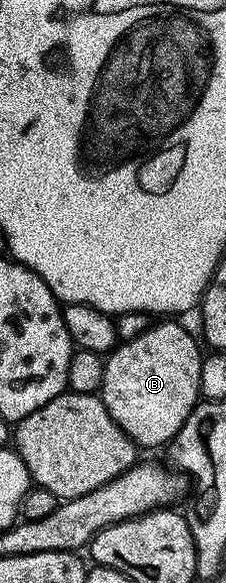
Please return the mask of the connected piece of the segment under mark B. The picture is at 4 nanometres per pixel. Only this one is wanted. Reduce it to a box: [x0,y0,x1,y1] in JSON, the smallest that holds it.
[100,321,203,448]

